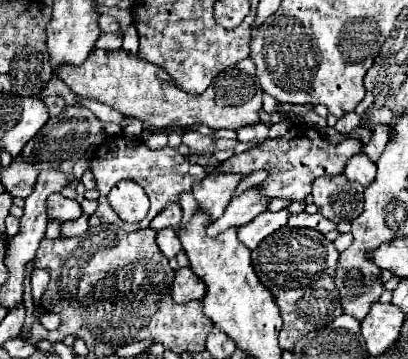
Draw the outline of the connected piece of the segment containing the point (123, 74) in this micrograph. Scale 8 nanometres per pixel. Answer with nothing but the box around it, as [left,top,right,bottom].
[58,51,262,131]

